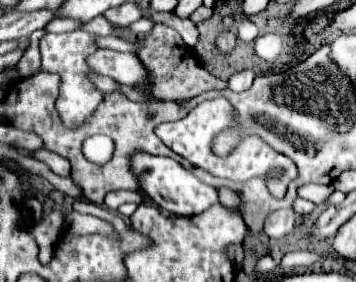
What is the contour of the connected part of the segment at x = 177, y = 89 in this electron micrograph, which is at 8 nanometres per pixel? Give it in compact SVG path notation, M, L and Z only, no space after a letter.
M155 24L151 34L145 40L141 40L141 44L143 44L143 50L139 52L139 58L147 66L147 70L153 74L153 86L147 90L147 94L161 98L161 100L191 100L201 92L227 88L225 80L219 80L217 76L205 70L201 60L183 42L177 30L165 24Z

